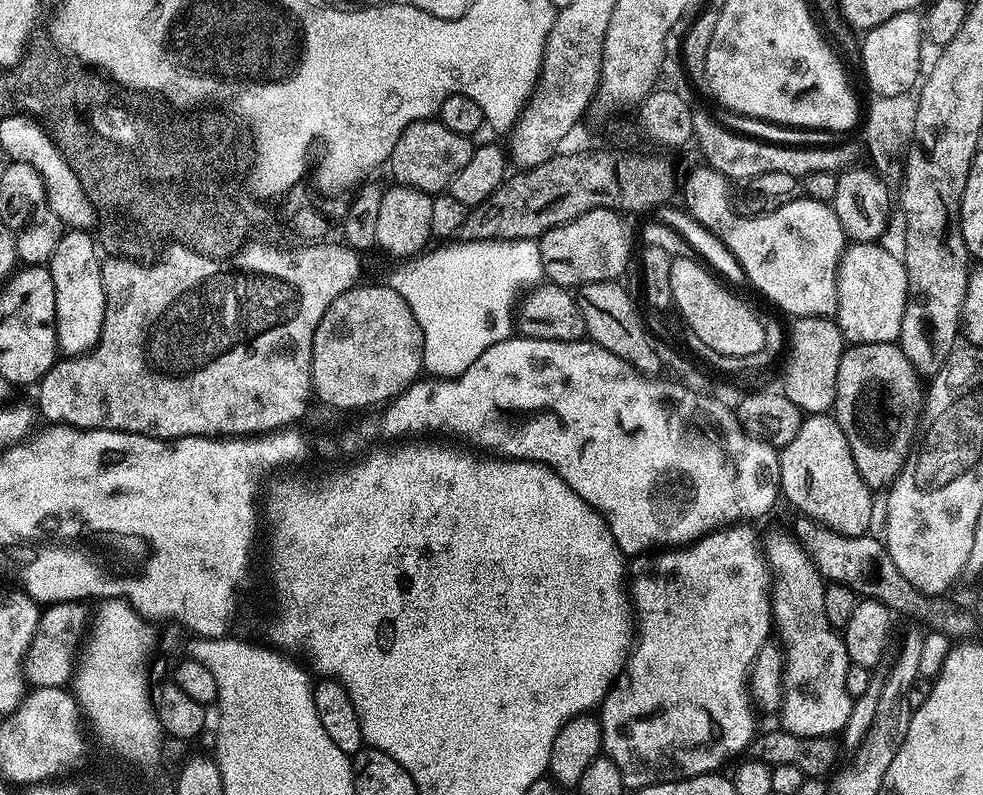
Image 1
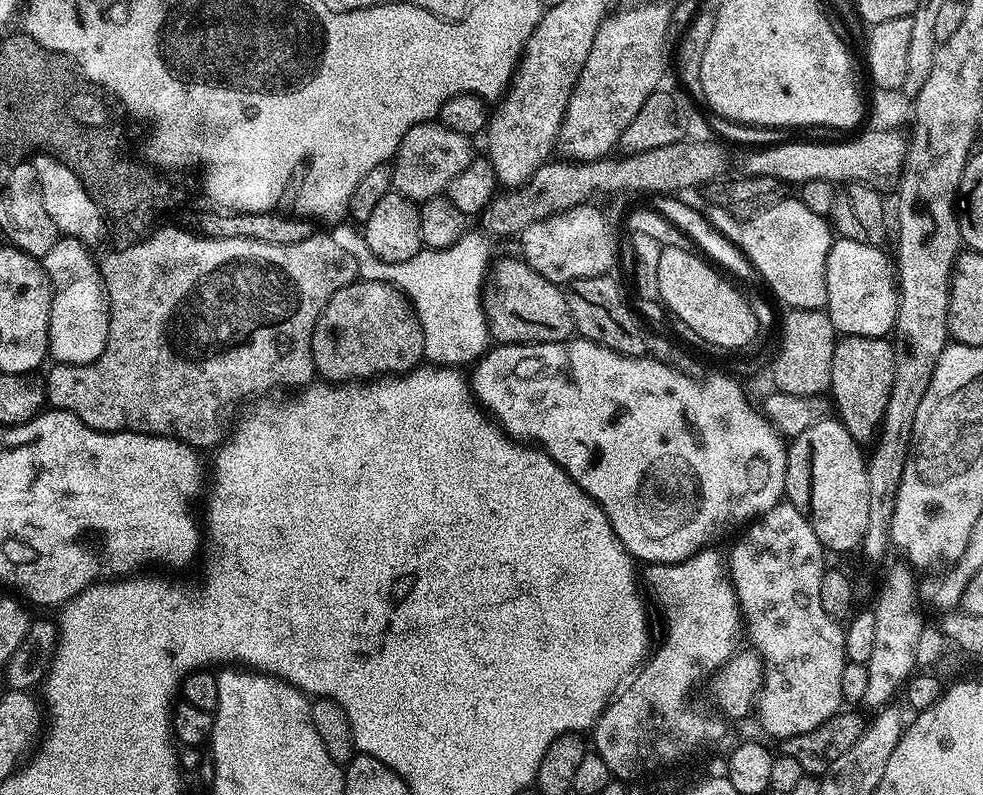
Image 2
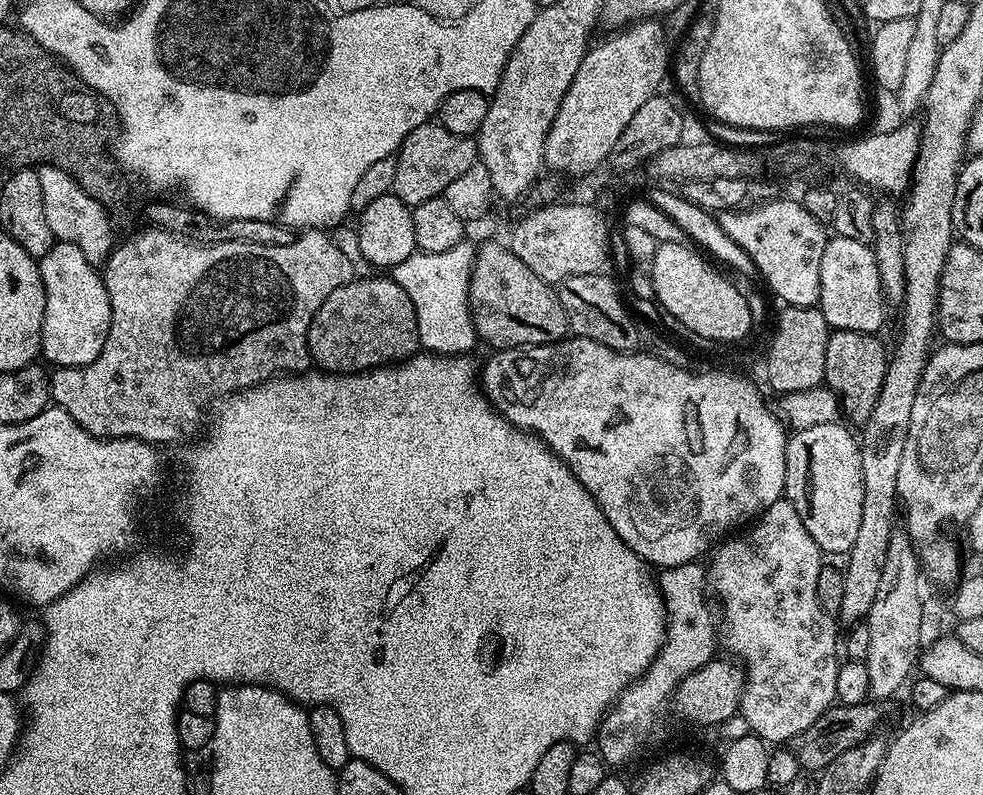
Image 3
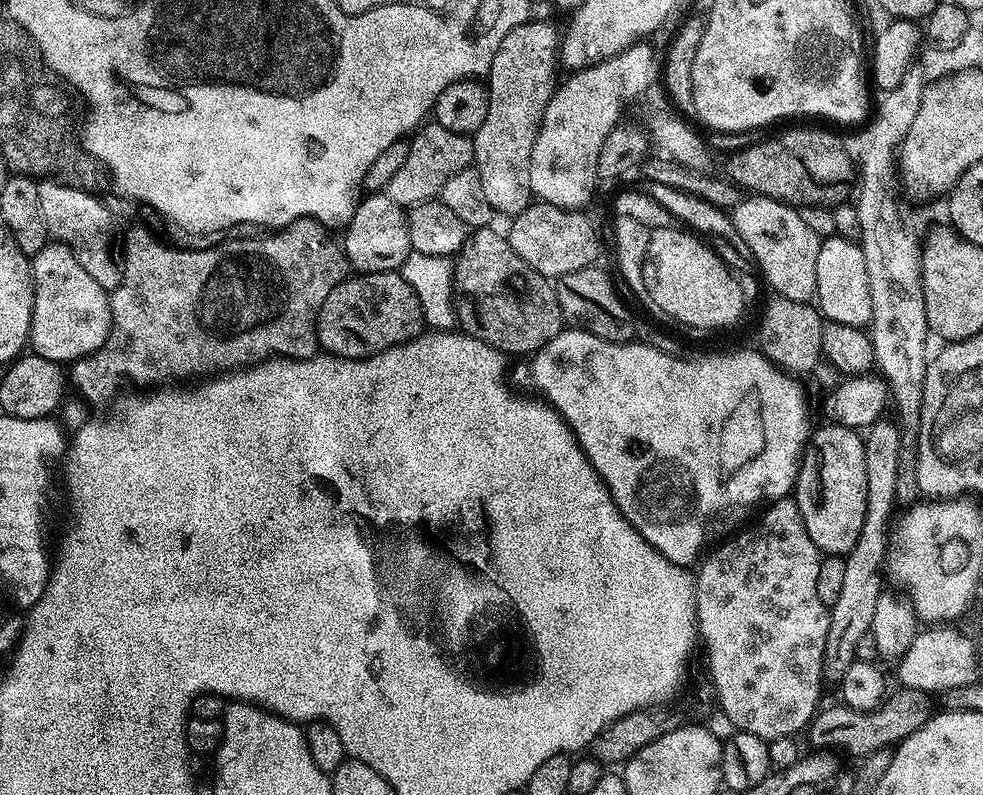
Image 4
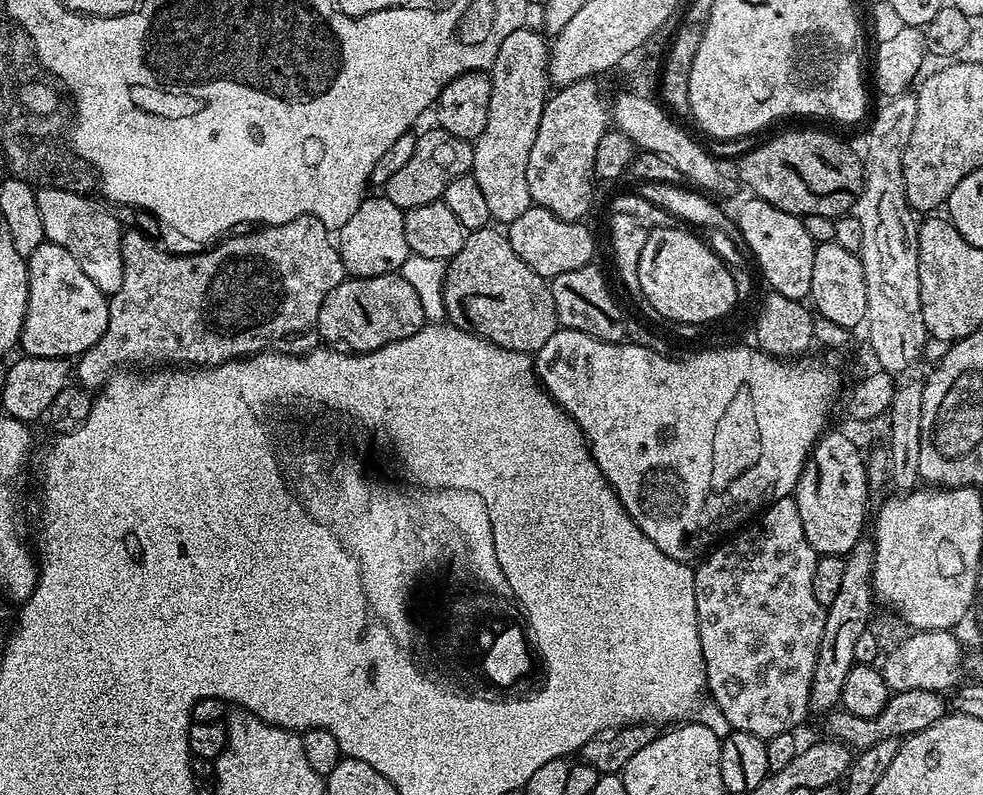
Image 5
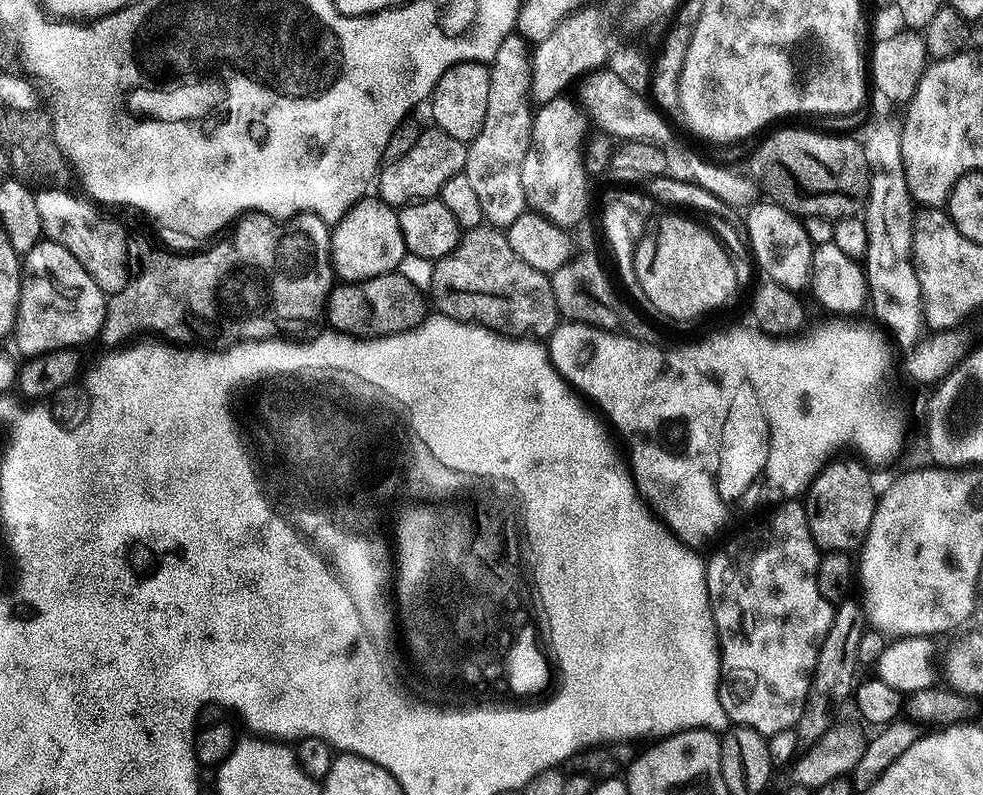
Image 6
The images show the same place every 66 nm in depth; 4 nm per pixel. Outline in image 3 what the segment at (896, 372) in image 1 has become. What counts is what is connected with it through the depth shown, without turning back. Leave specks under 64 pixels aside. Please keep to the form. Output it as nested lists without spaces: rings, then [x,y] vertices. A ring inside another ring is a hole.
[[[858,330],[829,331],[826,344],[826,370],[824,384],[839,396],[840,406],[845,417],[849,416],[857,426],[863,426],[870,418],[882,384],[886,378],[889,349],[884,349],[879,335]]]

